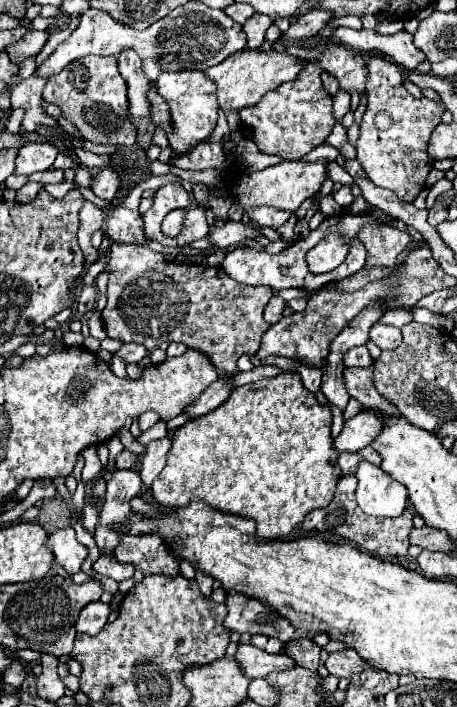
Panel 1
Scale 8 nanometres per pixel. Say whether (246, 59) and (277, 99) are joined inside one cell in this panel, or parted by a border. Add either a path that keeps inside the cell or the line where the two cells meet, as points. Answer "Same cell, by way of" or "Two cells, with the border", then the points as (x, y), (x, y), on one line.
Two cells, with the border (239, 113), (242, 108), (257, 104), (266, 92), (271, 92), (286, 82), (297, 80), (305, 65)

